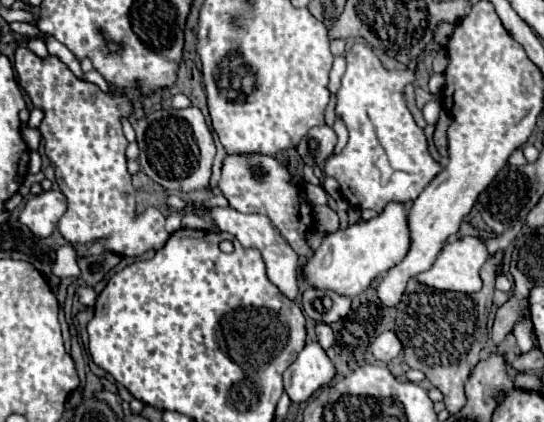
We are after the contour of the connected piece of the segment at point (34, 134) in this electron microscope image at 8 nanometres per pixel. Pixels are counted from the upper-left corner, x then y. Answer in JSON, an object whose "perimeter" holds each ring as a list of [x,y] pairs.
{"perimeter":[[[24,127],[22,129],[22,137],[26,141],[26,145],[36,151],[38,149],[38,143],[40,143],[40,131],[38,129],[30,129],[30,127]]]}

